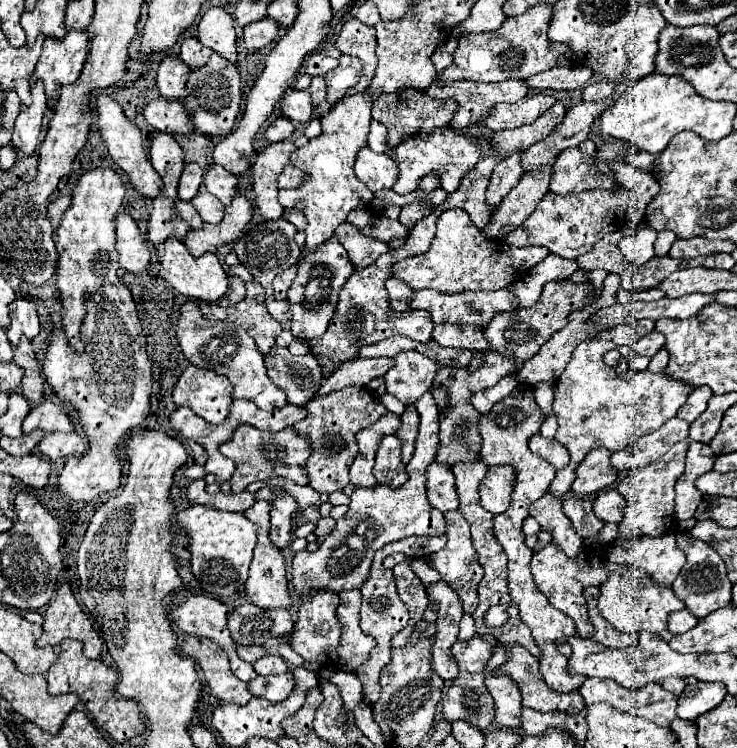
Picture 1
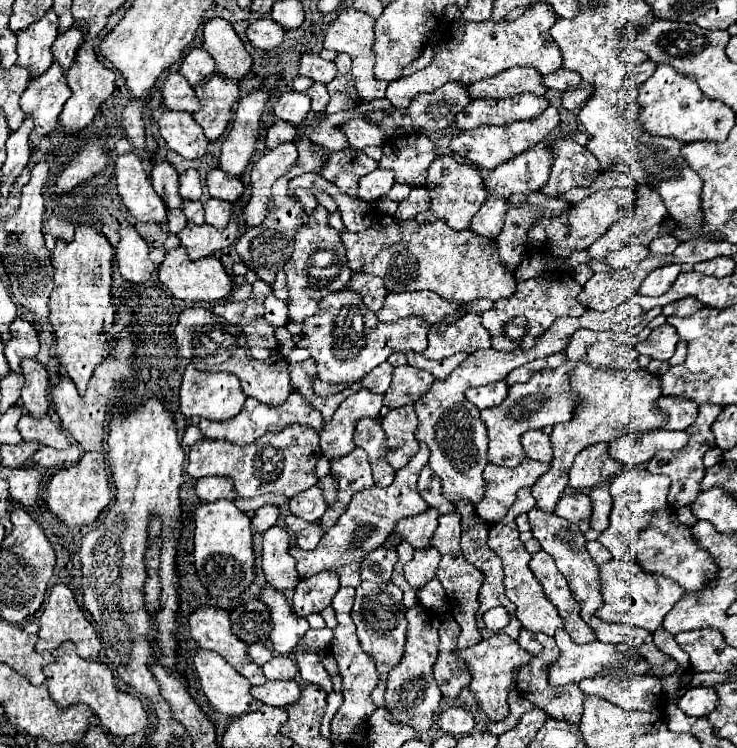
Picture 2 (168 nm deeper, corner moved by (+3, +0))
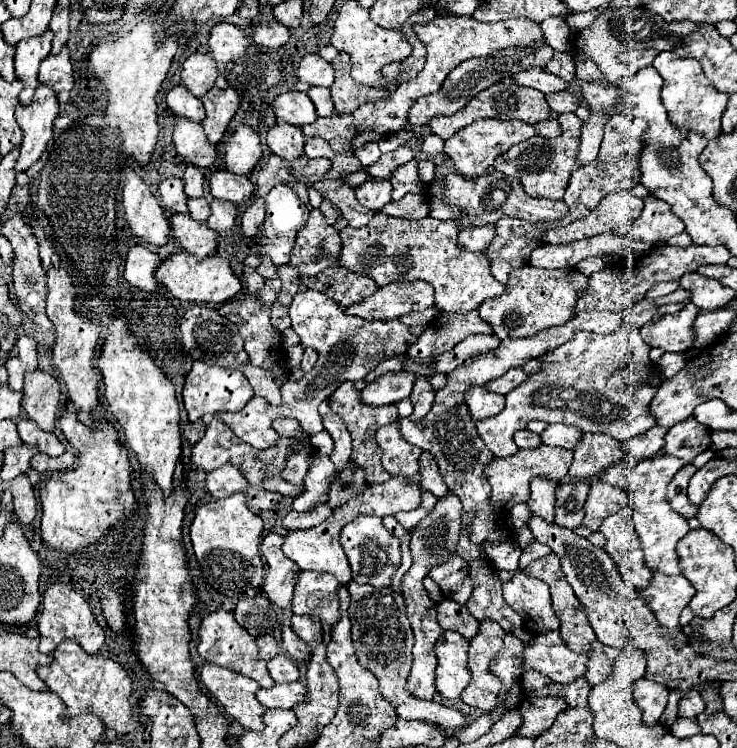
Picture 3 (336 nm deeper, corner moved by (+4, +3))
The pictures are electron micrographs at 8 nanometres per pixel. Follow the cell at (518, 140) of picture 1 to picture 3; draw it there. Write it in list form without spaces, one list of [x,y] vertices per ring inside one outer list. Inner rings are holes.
[[[481,119],[481,121],[475,121],[471,125],[463,127],[451,139],[447,139],[443,151],[451,157],[451,161],[455,163],[455,167],[457,167],[457,171],[461,175],[465,175],[465,177],[479,177],[493,165],[493,161],[501,153],[509,151],[517,143],[523,143],[523,141],[531,139],[533,135],[537,135],[537,129],[531,123],[501,121],[501,119]]]

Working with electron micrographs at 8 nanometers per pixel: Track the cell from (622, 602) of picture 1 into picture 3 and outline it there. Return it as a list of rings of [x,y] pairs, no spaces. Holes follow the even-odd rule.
[[[655,573],[647,589],[633,589],[633,593],[635,599],[647,603],[661,627],[675,629],[681,611],[687,607],[695,591],[683,575],[669,577],[663,573]]]

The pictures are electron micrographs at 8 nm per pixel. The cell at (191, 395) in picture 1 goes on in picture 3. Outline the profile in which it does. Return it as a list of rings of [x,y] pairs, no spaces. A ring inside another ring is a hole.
[[[205,361],[193,363],[189,375],[185,377],[185,385],[183,385],[183,403],[189,413],[189,421],[197,421],[203,415],[241,411],[251,397],[253,397],[251,385],[247,383],[247,377],[241,371],[213,367],[213,365],[207,365]]]

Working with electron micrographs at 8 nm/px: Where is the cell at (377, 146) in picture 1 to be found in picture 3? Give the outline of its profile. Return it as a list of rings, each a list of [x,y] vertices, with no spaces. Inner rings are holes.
[[[367,143],[367,145],[361,147],[359,151],[355,151],[355,157],[361,161],[363,167],[369,167],[369,165],[373,165],[373,163],[381,157],[379,145],[377,145],[377,143]]]

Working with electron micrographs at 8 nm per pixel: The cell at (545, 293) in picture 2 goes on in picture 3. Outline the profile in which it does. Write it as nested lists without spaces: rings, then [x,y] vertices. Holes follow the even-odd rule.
[[[523,265],[511,271],[507,291],[501,297],[493,297],[479,305],[479,315],[489,323],[499,339],[507,337],[533,337],[539,331],[563,325],[575,315],[575,301],[587,289],[587,277],[575,269],[539,269]]]

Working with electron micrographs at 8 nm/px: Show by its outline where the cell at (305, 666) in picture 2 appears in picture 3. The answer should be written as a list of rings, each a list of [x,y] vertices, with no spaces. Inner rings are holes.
[[[293,615],[291,627],[299,635],[299,639],[303,639],[307,643],[309,651],[313,651],[319,645],[319,641],[323,639],[321,625],[319,623],[313,623],[307,615]]]

